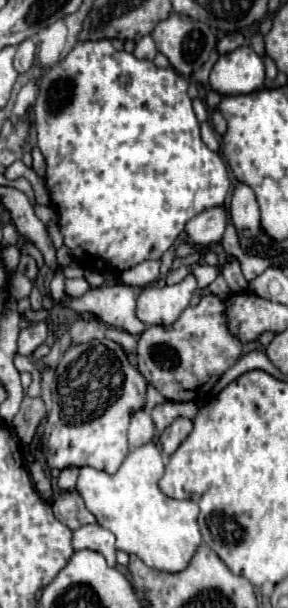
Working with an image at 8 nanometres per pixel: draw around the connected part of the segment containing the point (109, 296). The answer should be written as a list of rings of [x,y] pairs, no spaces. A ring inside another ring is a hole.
[[[122,282],[100,286],[100,288],[90,288],[84,296],[66,298],[62,302],[66,308],[74,312],[92,312],[104,324],[122,328],[136,336],[142,334],[146,328],[134,314],[134,306],[136,306],[134,290]]]

